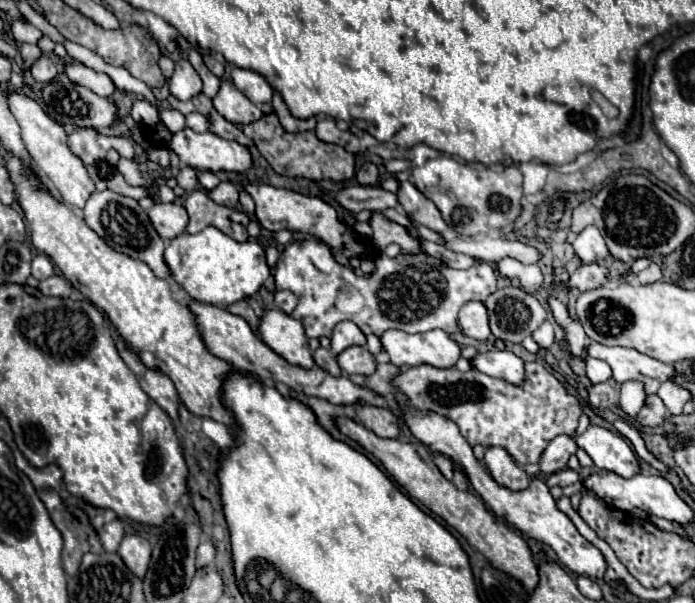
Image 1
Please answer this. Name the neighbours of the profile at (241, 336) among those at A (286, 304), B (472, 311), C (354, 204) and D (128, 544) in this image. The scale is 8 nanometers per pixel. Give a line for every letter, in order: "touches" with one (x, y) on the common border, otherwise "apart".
A: apart
B: apart
C: apart
D: apart

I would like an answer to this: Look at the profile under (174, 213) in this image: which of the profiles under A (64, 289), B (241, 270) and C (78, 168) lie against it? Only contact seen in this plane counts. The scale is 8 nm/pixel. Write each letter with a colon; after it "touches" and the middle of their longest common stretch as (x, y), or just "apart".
A: apart
B: touches (177, 235)
C: apart

